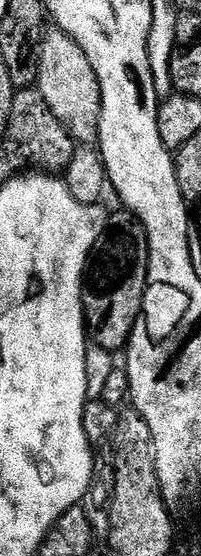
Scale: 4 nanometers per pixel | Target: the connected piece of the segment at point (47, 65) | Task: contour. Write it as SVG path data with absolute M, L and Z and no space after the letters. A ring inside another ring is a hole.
M55 25L45 28L36 57L36 86L53 117L80 145L91 144L98 135L101 91L84 51Z

